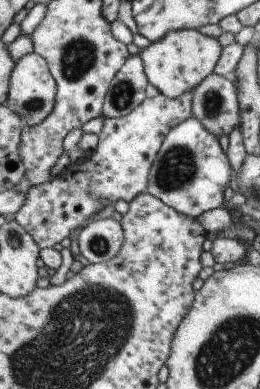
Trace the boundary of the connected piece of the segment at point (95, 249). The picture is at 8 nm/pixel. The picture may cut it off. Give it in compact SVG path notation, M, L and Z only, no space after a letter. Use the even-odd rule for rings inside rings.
M115 219L94 220L78 235L79 252L90 263L105 263L118 254L124 237L122 225Z

